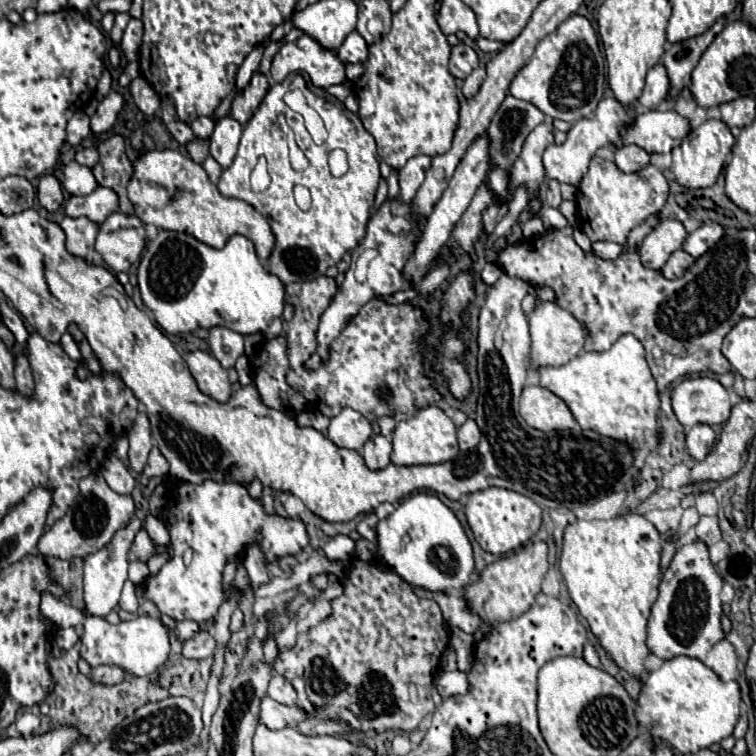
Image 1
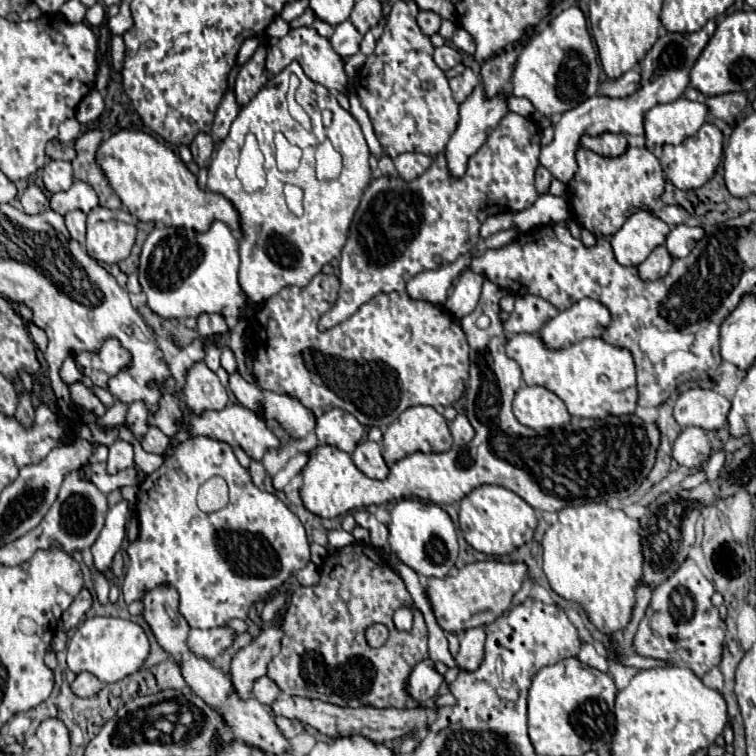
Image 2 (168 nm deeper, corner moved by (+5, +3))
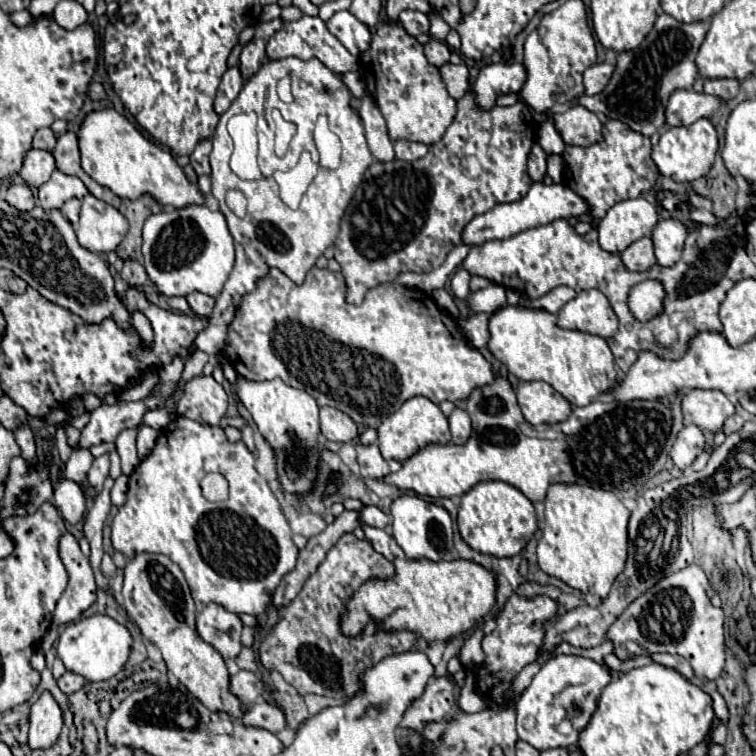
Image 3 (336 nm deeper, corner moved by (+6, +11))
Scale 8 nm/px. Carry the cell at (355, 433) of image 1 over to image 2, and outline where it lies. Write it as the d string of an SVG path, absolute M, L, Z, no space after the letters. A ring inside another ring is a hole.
M330 409L316 419L316 435L320 443L336 445L346 453L354 453L364 433L366 429L358 423L358 419L344 409Z

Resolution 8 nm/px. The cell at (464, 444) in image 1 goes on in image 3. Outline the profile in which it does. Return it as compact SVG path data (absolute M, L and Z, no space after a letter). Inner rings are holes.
M457 407L457 409L451 413L451 417L449 417L449 425L451 425L451 435L453 435L451 443L455 443L455 445L465 445L465 441L467 441L469 435L471 435L471 419L469 419L467 411L463 411L463 409Z

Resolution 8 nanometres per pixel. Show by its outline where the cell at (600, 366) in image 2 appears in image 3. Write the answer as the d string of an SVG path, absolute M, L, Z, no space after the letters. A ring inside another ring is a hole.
M507 305L493 311L489 319L489 353L521 381L545 381L571 405L587 405L617 381L617 367L607 341L597 335L561 329L557 317L545 309Z

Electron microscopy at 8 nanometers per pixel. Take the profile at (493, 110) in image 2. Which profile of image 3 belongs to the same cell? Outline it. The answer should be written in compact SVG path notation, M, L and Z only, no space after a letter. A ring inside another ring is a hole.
M493 63L481 69L473 83L473 91L477 93L477 105L495 105L499 95L519 93L527 79L527 71L523 63Z

